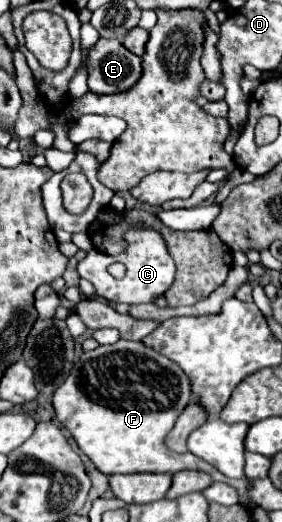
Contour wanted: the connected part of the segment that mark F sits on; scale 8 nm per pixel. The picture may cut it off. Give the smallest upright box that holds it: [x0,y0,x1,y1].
[52,340,216,478]

